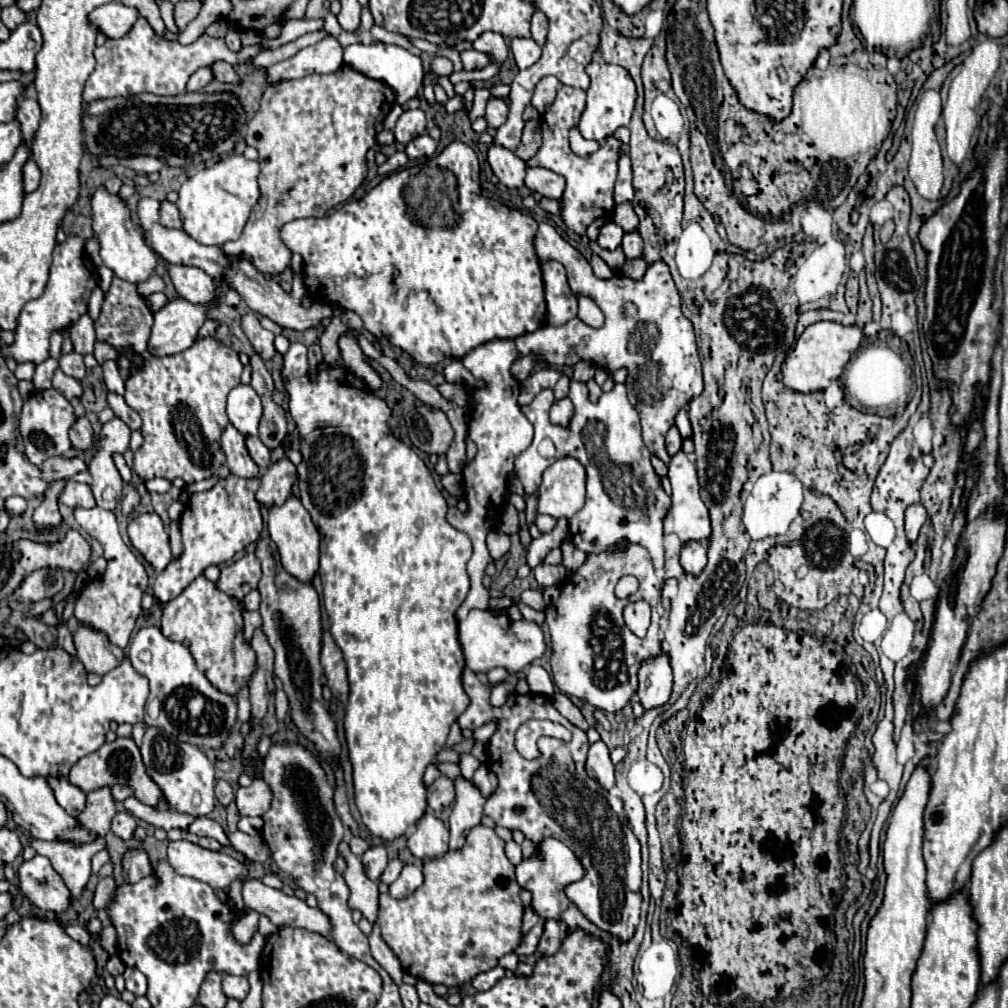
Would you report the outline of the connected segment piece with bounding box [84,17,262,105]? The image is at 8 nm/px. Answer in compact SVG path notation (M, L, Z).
M140 17L140 21L136 21L136 25L132 27L132 33L124 35L122 39L108 39L102 47L96 47L96 69L84 85L84 105L94 99L118 95L130 97L140 93L184 93L188 77L196 69L208 67L212 61L216 61L216 57L234 65L256 57L260 51L262 45L250 45L242 47L238 53L232 53L226 47L224 39L214 39L210 35L200 35L194 43L180 45L178 41L168 41L160 35L154 35L154 29L148 25L148 21Z

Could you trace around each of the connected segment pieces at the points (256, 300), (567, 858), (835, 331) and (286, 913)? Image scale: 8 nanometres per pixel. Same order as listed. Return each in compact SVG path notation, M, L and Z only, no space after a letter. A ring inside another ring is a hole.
M140 199L138 201L138 221L140 221L140 227L144 231L144 237L150 245L150 249L162 257L168 265L190 265L190 267L198 267L202 271L206 271L210 277L214 279L224 279L224 283L232 289L238 291L238 295L246 301L246 305L260 313L260 315L266 315L268 319L272 319L274 323L278 323L280 327L290 327L290 329L298 329L298 331L304 331L304 329L310 329L314 325L320 325L320 321L324 319L324 311L328 311L330 307L328 305L322 305L322 303L312 303L310 309L302 307L300 303L300 297L304 295L304 283L302 283L302 275L296 275L296 281L294 281L294 289L292 293L288 295L286 291L282 291L282 287L272 281L270 277L264 277L254 265L250 259L246 257L230 257L222 251L222 247L206 247L206 245L200 245L198 241L194 241L192 237L184 235L184 231L178 231L178 229L168 229L164 225L160 225L158 221L158 209L160 209L160 201L156 199Z
M554 837L544 839L544 843L540 845L540 855L534 855L532 859L524 859L516 867L516 879L518 879L520 887L532 891L532 909L542 919L558 917L562 911L566 911L570 901L564 893L564 885L578 881L580 877L584 877L584 869L580 865L580 861L576 861L576 855L562 841L558 841Z
M818 321L806 327L780 367L780 381L788 391L798 391L798 393L812 393L826 389L830 381L836 381L840 377L850 355L860 347L862 337L864 335L856 325L844 327L842 323Z
M260 879L244 881L242 897L248 909L266 915L276 927L302 927L330 939L332 925L328 925L328 917L318 909L308 907L298 897L288 897L282 891L264 885Z

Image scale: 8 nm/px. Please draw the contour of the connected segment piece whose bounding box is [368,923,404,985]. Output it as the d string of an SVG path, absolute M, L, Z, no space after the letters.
M376 923L372 925L372 933L370 933L368 941L370 941L372 957L388 971L388 975L392 977L392 981L394 981L396 985L402 985L402 975L404 975L402 965L400 965L398 957L392 953L392 949L380 939L380 927L378 927Z

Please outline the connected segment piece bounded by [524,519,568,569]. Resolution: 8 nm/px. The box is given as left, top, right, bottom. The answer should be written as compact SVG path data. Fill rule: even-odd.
M558 519L558 525L552 533L542 533L538 539L532 539L526 553L524 553L524 559L526 563L534 569L536 565L542 563L542 559L546 557L546 553L554 547L560 547L562 539L568 537L568 519Z

